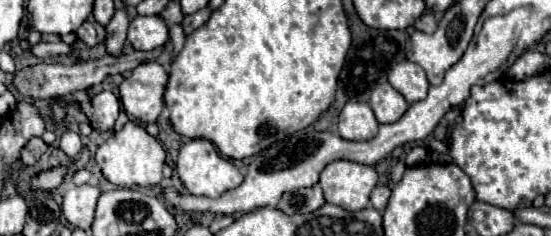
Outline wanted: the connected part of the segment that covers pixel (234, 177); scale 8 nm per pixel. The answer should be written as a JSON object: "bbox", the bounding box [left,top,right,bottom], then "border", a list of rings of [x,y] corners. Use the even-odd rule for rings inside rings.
{"bbox":[175,140,245,198],"border":[[[187,140],[179,150],[179,158],[177,158],[175,166],[177,166],[177,172],[179,172],[187,192],[195,194],[195,196],[219,198],[223,192],[237,188],[245,178],[239,172],[239,168],[229,158],[221,156],[217,152],[217,148],[213,146],[213,142],[209,142],[209,140]]]}

